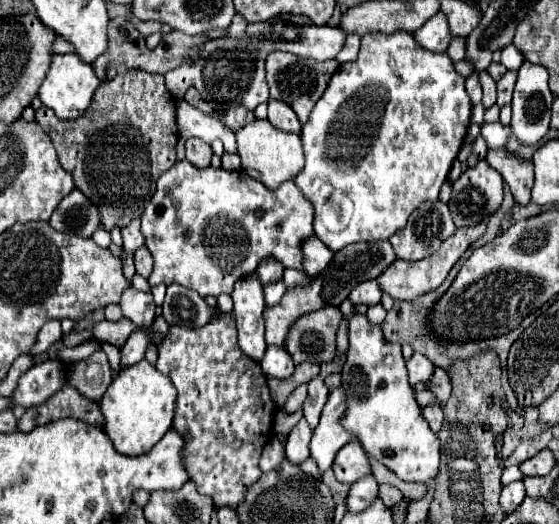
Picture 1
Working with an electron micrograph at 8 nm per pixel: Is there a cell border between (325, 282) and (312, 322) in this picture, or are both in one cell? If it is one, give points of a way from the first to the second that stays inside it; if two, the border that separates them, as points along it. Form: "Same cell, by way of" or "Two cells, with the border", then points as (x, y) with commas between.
Two cells, with the border (285, 348), (290, 327), (294, 324), (294, 321), (298, 320), (298, 317), (301, 317), (304, 313), (311, 313), (325, 308), (325, 306), (338, 307)

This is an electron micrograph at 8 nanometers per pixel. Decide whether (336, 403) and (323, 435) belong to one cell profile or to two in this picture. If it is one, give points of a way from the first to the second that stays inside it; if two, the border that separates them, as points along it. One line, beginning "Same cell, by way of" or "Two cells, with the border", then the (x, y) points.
Same cell, by way of (330, 418)

